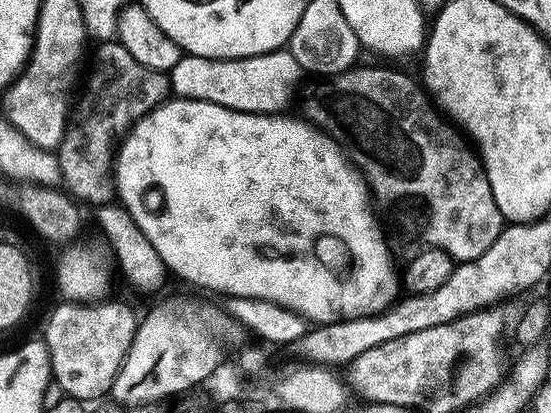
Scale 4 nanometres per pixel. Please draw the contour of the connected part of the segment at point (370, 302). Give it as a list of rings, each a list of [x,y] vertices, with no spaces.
[[[168,98],[136,123],[118,148],[113,168],[118,202],[126,207],[133,221],[137,221],[141,233],[145,233],[145,237],[153,241],[153,249],[161,253],[168,272],[172,276],[180,275],[187,283],[196,283],[199,287],[220,291],[223,297],[264,299],[303,316],[315,325],[380,315],[396,302],[400,294],[399,287],[401,291],[401,275],[399,271],[395,272],[395,263],[391,260],[387,239],[379,228],[379,219],[375,216],[376,208],[373,206],[373,196],[367,181],[362,171],[349,158],[348,152],[327,132],[306,118],[298,118],[290,119],[287,113],[254,115],[248,111],[225,109],[221,105],[213,105],[200,99]]]

